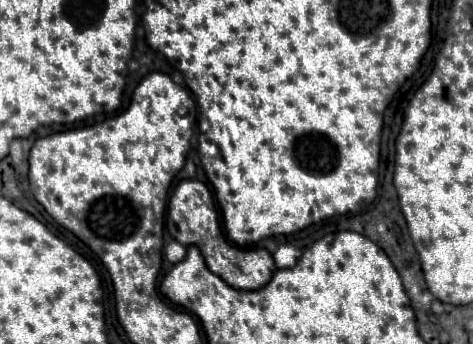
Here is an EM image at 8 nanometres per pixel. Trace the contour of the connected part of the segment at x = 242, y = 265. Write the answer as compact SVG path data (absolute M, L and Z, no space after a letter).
M184 180L174 194L170 196L170 204L168 204L168 232L182 244L182 246L198 246L200 252L206 258L208 268L220 276L224 282L228 282L232 288L240 288L240 290L258 290L262 286L266 286L272 278L272 274L276 272L276 264L270 256L268 250L258 248L258 250L242 250L236 244L226 242L226 238L222 236L222 228L218 226L218 212L216 212L216 204L214 198L210 194L210 190L206 188L206 184L198 182L198 180Z

